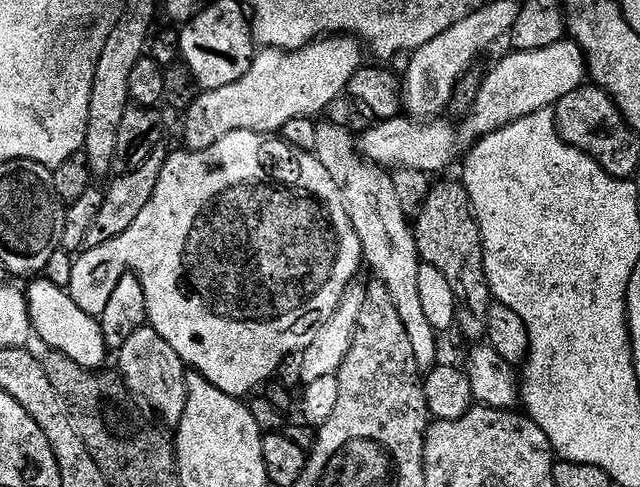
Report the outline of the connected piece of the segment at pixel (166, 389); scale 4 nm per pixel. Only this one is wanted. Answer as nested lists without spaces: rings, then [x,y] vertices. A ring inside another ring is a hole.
[[[151,326],[135,330],[127,342],[116,353],[116,371],[125,385],[138,401],[150,404],[157,411],[162,425],[175,426],[183,418],[187,407],[187,365],[181,361],[179,354],[171,350],[171,342],[160,336]]]

